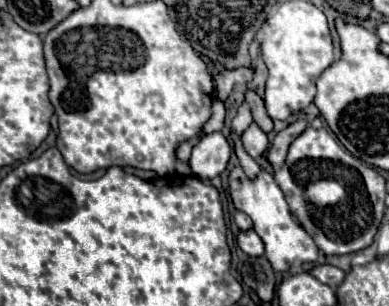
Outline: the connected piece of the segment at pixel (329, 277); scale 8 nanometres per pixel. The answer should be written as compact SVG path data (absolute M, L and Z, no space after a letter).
M316 265L316 267L312 267L310 273L318 281L322 281L322 283L326 283L330 287L338 287L344 281L344 275L346 275L342 269L334 267L334 265Z

